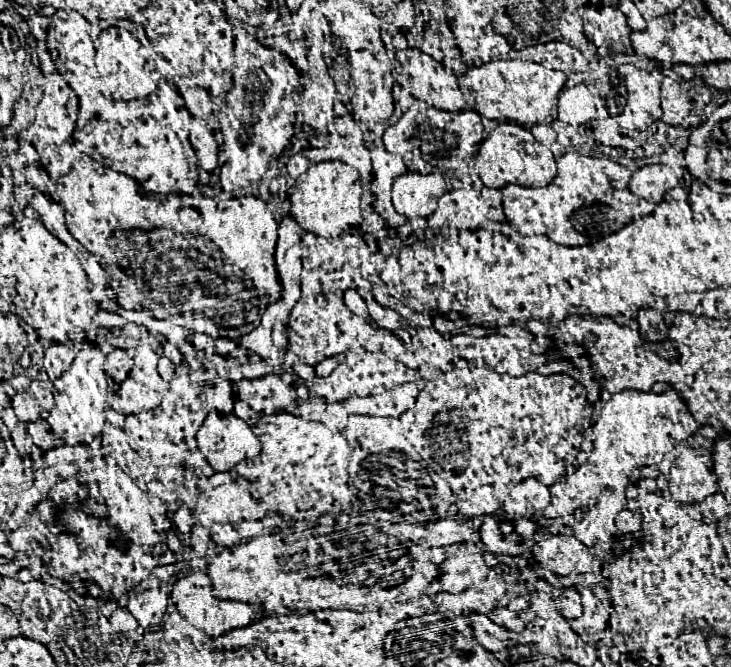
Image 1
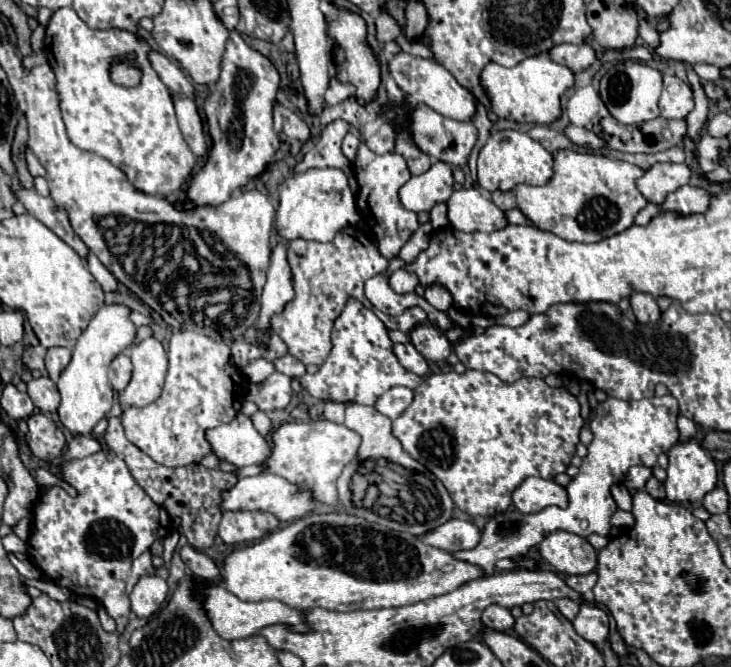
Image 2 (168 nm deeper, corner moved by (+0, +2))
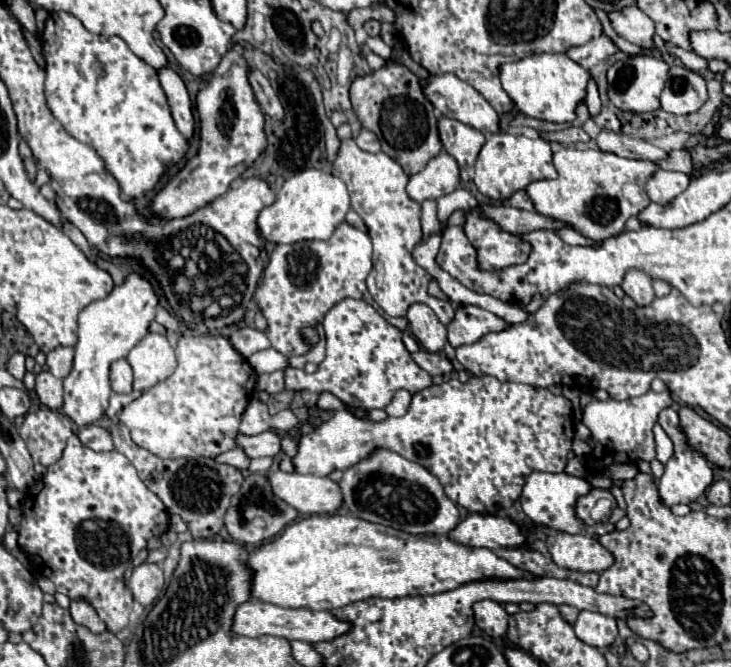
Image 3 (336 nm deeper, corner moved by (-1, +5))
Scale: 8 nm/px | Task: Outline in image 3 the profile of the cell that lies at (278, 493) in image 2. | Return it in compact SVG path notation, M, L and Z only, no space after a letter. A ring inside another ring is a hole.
M269 474L275 496L297 508L301 514L329 514L337 512L343 504L343 494L337 482L331 478L319 478L313 474Z

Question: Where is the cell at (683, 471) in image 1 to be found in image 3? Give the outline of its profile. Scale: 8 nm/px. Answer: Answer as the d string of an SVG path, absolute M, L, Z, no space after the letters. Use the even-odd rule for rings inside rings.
M665 408L661 410L659 414L659 424L663 426L663 430L667 432L667 436L673 440L675 444L675 454L669 458L669 462L665 464L665 472L659 480L659 498L661 502L671 508L675 504L691 504L695 502L703 492L705 488L713 482L713 470L711 470L711 464L705 460L705 456L701 452L695 452L693 448L687 446L685 442L685 434L679 430L679 418L677 418L677 412L673 408Z

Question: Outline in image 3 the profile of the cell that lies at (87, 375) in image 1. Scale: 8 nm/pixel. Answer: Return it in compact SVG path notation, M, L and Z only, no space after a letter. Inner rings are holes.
M131 272L125 276L125 282L121 286L115 286L113 292L97 302L91 302L89 306L85 306L85 310L81 310L79 314L79 340L75 344L75 362L73 362L73 370L67 378L63 378L63 386L65 386L65 404L63 404L63 412L79 426L89 426L95 424L107 410L107 402L111 396L111 386L109 386L109 366L111 362L125 358L129 354L129 350L149 332L149 324L155 320L157 314L157 304L159 304L159 296L153 290L153 284L149 280L145 280L141 274Z

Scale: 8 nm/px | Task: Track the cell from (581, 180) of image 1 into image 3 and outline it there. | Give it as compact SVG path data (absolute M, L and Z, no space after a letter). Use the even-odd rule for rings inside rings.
M594 140L555 152L553 164L559 174L555 180L539 180L527 186L527 194L531 196L535 210L543 216L571 224L577 232L593 240L615 236L625 226L627 218L639 214L649 204L643 188L657 170L657 166L649 160L629 160L611 152L601 152ZM627 182L635 182L641 188L641 204L631 204L623 196L623 186Z

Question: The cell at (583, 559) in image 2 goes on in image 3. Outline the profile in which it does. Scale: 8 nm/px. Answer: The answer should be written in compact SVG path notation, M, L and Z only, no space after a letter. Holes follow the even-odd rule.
M555 532L547 538L547 548L553 556L553 562L561 568L579 570L579 572L603 572L615 558L605 550L599 540L585 534L565 534Z

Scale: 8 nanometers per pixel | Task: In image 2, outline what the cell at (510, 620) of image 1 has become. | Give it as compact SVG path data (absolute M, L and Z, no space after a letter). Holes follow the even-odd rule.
M490 605L484 609L482 613L482 623L486 627L492 627L496 631L512 631L516 619L510 613L510 609L502 607L502 605Z

